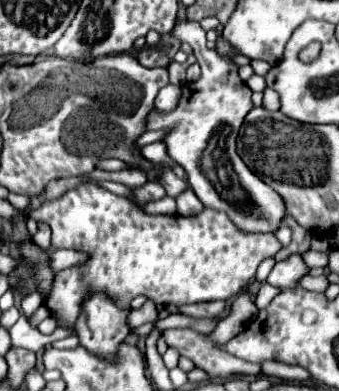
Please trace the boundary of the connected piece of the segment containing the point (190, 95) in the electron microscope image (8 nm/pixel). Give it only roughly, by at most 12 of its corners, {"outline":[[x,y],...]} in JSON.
{"outline":[[183,19],[201,79],[177,109],[167,153],[201,203],[243,231],[273,233],[281,197],[235,151],[251,89]]}

